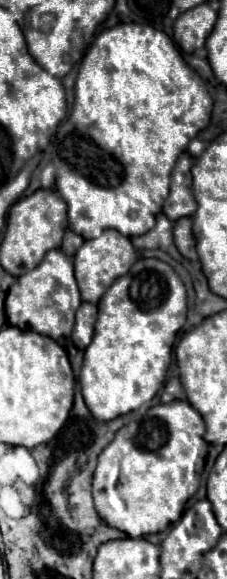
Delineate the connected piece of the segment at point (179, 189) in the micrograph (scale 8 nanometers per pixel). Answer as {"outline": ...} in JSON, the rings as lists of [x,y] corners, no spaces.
{"outline":[[[184,152],[178,162],[176,168],[172,172],[172,184],[170,184],[170,194],[164,202],[164,214],[176,222],[178,218],[184,216],[192,216],[196,210],[196,200],[192,194],[192,174],[190,174],[192,162],[190,162],[190,154]]]}

